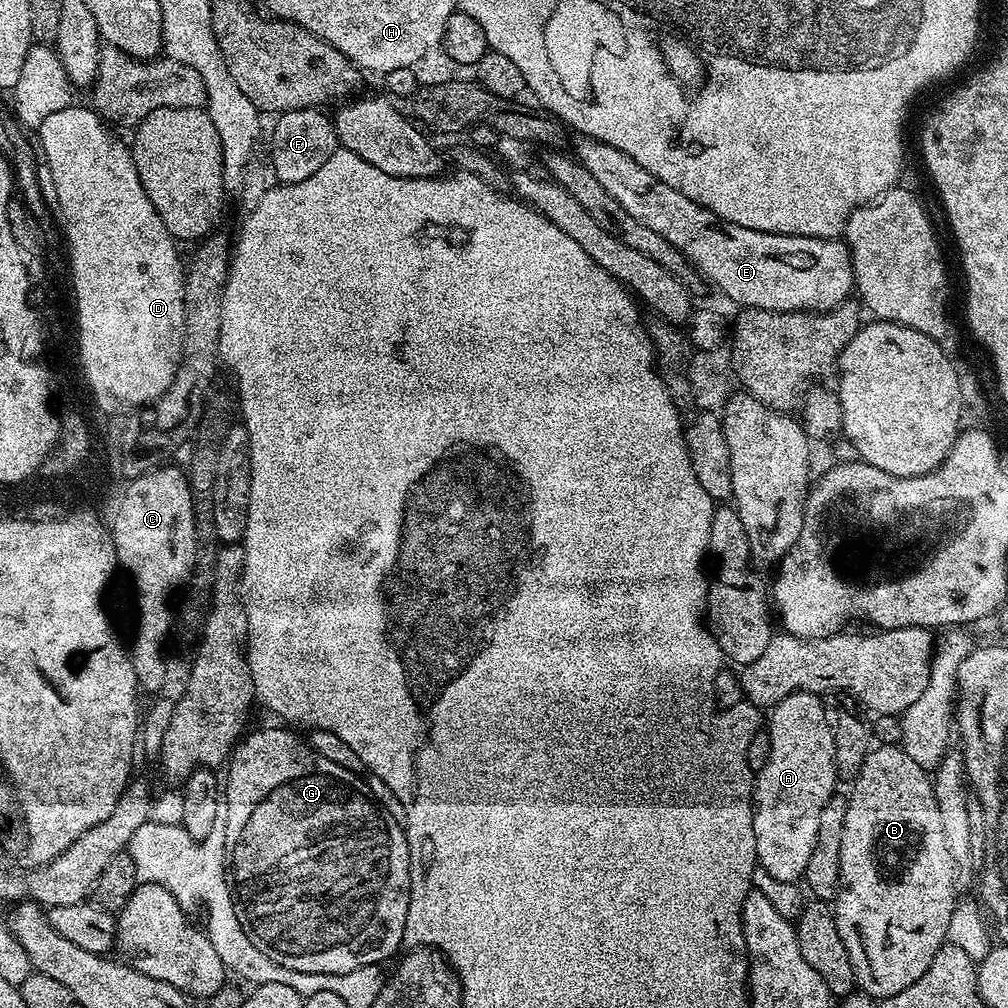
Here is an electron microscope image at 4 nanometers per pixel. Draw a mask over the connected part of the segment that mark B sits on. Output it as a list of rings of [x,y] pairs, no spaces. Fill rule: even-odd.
[[[876,746],[869,751],[868,757],[862,762],[859,772],[854,777],[852,792],[847,793],[845,824],[842,826],[841,836],[841,868],[839,891],[834,899],[836,925],[838,934],[842,934],[842,942],[846,946],[846,954],[850,954],[850,966],[856,975],[859,991],[875,998],[884,1000],[888,996],[898,994],[898,990],[906,990],[926,974],[930,962],[934,962],[934,954],[947,941],[947,927],[950,924],[951,912],[958,903],[958,889],[956,886],[956,866],[950,858],[949,847],[942,830],[941,815],[938,812],[938,802],[935,800],[933,777],[922,766],[908,757],[900,746]]]

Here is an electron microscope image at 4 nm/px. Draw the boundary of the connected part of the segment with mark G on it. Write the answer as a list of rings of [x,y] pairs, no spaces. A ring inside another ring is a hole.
[[[284,728],[258,729],[256,740],[264,744],[264,748],[260,744],[251,744],[248,738],[241,739],[232,749],[226,764],[228,785],[225,783],[222,788],[222,823],[226,830],[224,851],[230,865],[230,883],[234,889],[236,907],[242,913],[258,950],[295,972],[310,972],[318,976],[342,975],[371,964],[383,965],[383,960],[401,951],[404,942],[406,910],[410,902],[408,837],[404,835],[402,824],[371,798],[361,777],[343,768],[338,761],[331,760],[328,754],[315,752],[311,743],[304,741],[303,744],[294,733],[287,732],[292,730]]]

